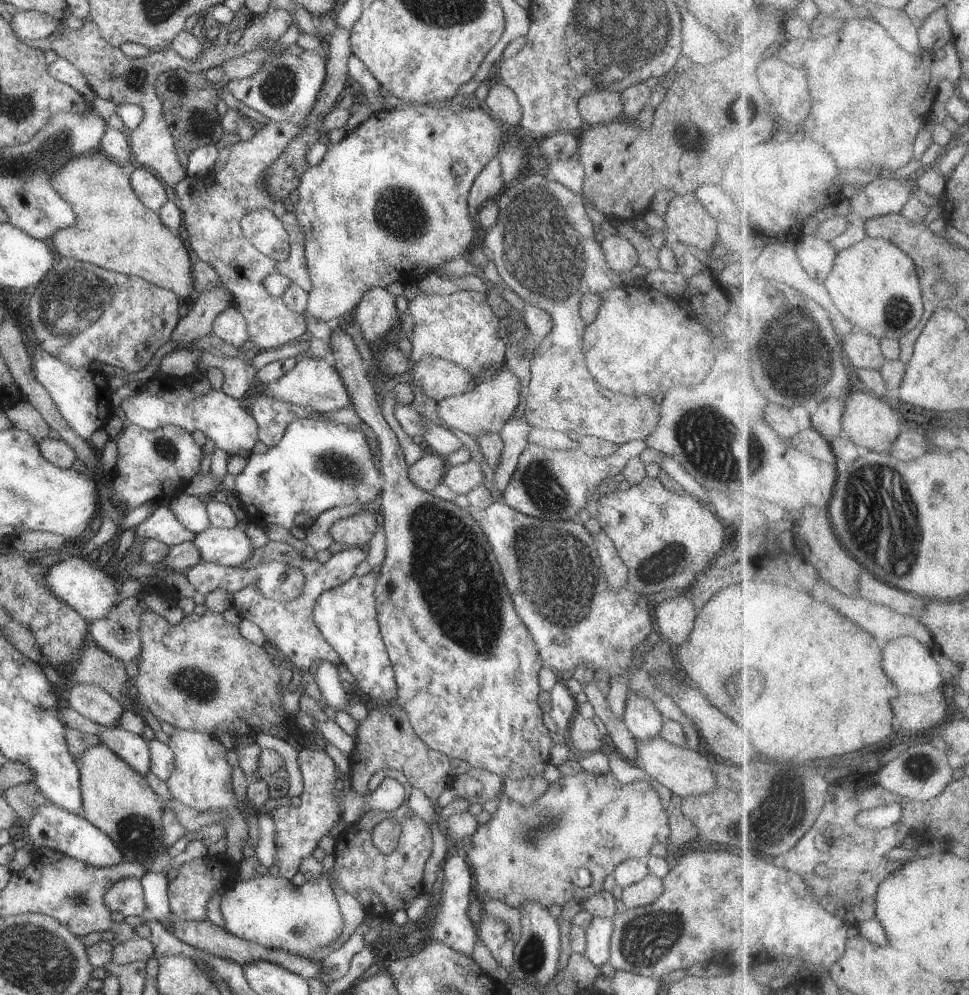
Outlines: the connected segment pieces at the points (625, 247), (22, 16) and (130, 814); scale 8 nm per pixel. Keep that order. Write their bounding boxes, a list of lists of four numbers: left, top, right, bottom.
[[602,235,638,274],[8,9,61,40],[79,741,179,873]]

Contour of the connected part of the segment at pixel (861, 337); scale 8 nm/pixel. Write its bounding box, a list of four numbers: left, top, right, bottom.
[844,334,887,371]

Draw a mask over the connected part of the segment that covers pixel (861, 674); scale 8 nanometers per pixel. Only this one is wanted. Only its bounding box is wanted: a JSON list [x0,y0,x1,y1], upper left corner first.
[674,578,900,764]

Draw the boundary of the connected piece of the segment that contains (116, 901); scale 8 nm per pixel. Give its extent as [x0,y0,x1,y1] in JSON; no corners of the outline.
[103,877,147,916]

